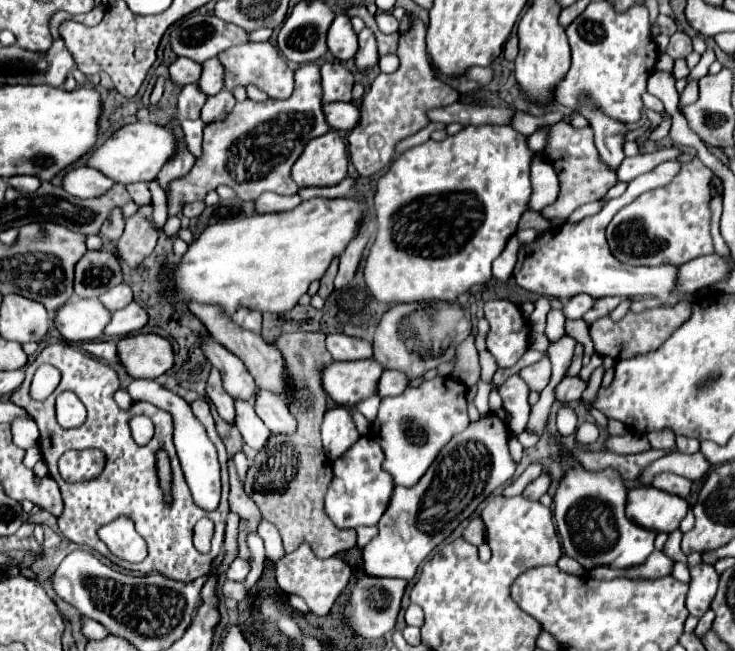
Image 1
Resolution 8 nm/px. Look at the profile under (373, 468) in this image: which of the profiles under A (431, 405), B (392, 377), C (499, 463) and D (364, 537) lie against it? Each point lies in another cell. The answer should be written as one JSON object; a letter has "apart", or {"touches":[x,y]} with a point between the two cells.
{"A":{"touches":[383,458]},"B":"apart","C":{"touches":[387,505]},"D":{"touches":[365,525]}}

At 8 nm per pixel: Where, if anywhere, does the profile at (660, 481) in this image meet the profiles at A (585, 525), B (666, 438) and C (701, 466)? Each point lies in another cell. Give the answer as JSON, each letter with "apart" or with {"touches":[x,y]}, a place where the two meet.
{"A":"apart","B":"apart","C":{"touches":[673,473]}}

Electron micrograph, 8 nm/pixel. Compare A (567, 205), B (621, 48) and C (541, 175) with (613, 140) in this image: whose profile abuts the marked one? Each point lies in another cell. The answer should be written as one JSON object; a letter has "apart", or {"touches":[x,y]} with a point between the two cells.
{"A":{"touches":[597,150]},"B":{"touches":[603,113]},"C":"apart"}

